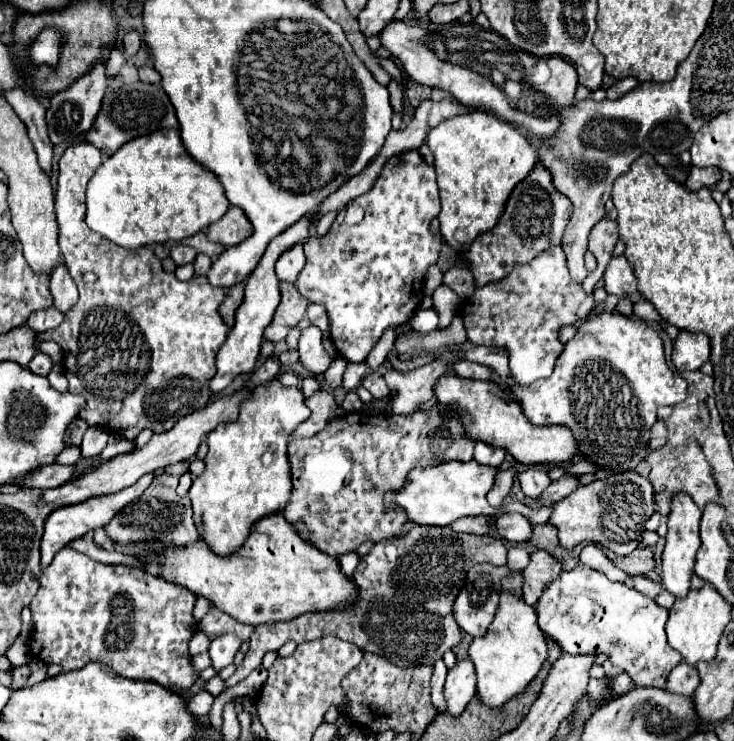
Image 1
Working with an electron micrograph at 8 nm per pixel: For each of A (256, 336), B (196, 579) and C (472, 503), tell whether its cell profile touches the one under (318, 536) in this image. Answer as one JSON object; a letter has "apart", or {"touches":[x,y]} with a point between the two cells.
{"A":"apart","B":{"touches":[307,538]},"C":{"touches":[406,483]}}

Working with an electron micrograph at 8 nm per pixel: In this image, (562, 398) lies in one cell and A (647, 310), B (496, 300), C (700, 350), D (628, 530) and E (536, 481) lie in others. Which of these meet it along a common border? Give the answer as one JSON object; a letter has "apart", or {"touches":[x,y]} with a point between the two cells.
{"A":{"touches":[643,320]},"B":{"touches":[510,367]},"C":{"touches":[673,368]},"D":{"touches":[623,471]},"E":"apart"}

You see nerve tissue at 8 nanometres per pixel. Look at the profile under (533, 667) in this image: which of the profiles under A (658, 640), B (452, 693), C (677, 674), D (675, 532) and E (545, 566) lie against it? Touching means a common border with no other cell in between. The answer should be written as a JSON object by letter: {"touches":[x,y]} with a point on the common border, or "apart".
{"A":{"touches":[538,623]},"B":{"touches":[475,674]},"C":"apart","D":"apart","E":{"touches":[526,603]}}

